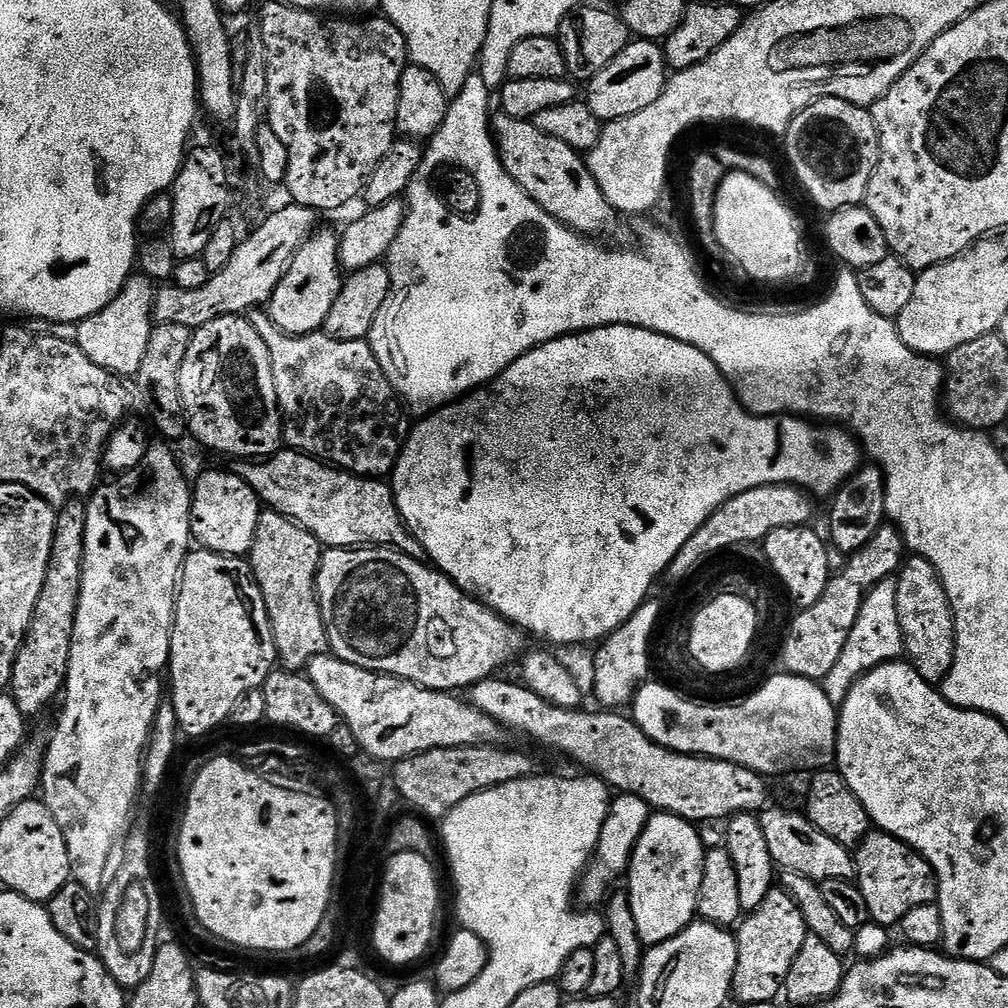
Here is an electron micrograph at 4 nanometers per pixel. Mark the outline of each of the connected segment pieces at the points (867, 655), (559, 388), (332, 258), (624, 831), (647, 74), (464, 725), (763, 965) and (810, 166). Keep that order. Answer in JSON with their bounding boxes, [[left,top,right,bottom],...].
[[822,578,904,705],[390,324,862,645],[266,228,340,336],[575,795,650,910],[586,38,670,122],[306,654,502,762],[732,886,809,1006],[782,96,880,213]]

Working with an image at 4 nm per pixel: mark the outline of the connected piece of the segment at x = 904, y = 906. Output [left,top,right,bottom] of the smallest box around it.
[854,830,937,926]

